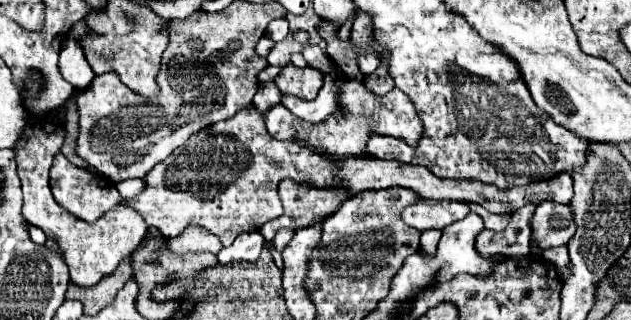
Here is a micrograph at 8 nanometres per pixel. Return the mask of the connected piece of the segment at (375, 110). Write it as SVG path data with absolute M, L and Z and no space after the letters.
M349 79L337 91L337 113L333 113L327 121L319 125L311 125L299 117L295 117L287 107L275 105L267 111L265 117L267 131L275 139L283 141L297 141L299 145L311 149L313 153L325 153L335 157L367 157L367 141L371 135L389 135L407 141L407 145L415 147L419 137L423 135L423 123L415 113L415 107L409 97L403 95L399 89L391 89L387 95L377 97L371 93L363 81Z

